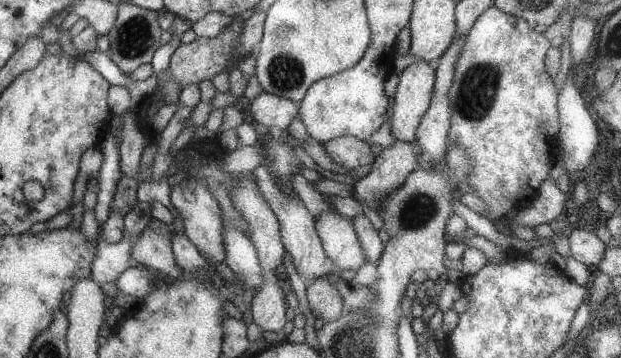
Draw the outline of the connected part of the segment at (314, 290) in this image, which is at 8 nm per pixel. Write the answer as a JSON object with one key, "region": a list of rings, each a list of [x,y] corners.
{"region":[[[314,279],[306,284],[307,303],[312,316],[322,318],[324,322],[336,320],[342,312],[342,301],[340,300],[339,293],[326,279]]]}

